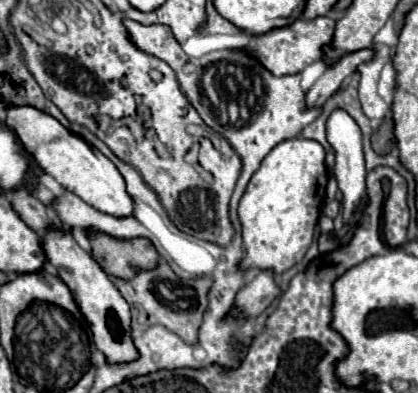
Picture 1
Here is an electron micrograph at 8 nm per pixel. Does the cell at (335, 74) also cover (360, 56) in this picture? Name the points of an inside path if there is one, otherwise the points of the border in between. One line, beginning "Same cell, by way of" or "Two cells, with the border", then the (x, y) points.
Same cell, by way of (346, 61)

